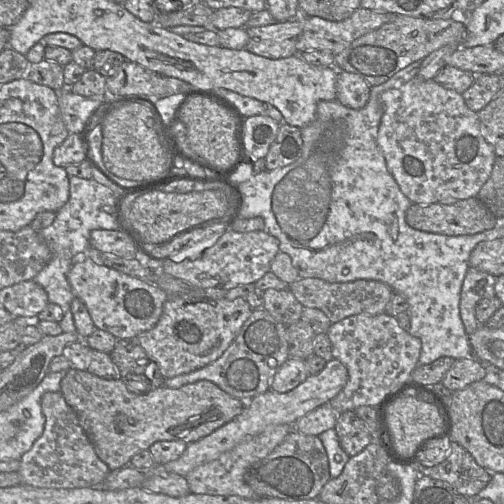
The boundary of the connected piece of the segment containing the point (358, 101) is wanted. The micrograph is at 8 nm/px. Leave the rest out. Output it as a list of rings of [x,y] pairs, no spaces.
[[[338,71],[336,81],[337,100],[352,109],[362,109],[370,98],[371,87],[359,75]]]

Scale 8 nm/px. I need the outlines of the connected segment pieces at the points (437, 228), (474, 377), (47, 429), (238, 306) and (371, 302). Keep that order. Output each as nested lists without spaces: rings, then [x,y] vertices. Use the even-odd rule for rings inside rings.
[[[478,197],[452,204],[412,204],[406,222],[414,229],[435,234],[472,235],[492,229],[497,217]]]
[[[462,358],[454,362],[441,382],[447,389],[457,391],[483,380],[486,375],[486,365],[480,360]]]
[[[47,392],[41,400],[45,426],[42,435],[20,458],[21,484],[36,488],[73,489],[100,485],[111,470],[99,459],[76,412],[60,392]]]
[[[169,295],[157,324],[152,329],[138,334],[136,340],[157,366],[161,376],[169,379],[193,372],[217,360],[236,338],[252,312],[253,309],[245,298],[227,300],[211,299],[205,295]]]
[[[300,278],[289,284],[289,290],[303,307],[321,310],[332,323],[356,314],[383,314],[395,294],[388,284],[365,279],[331,283],[319,278]]]

